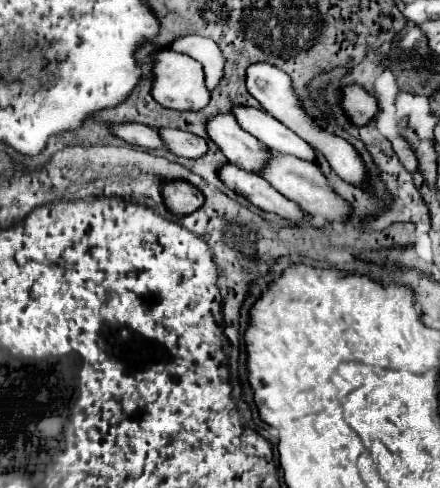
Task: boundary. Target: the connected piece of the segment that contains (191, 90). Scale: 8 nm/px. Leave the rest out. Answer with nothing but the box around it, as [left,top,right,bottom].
[153,49,209,111]

